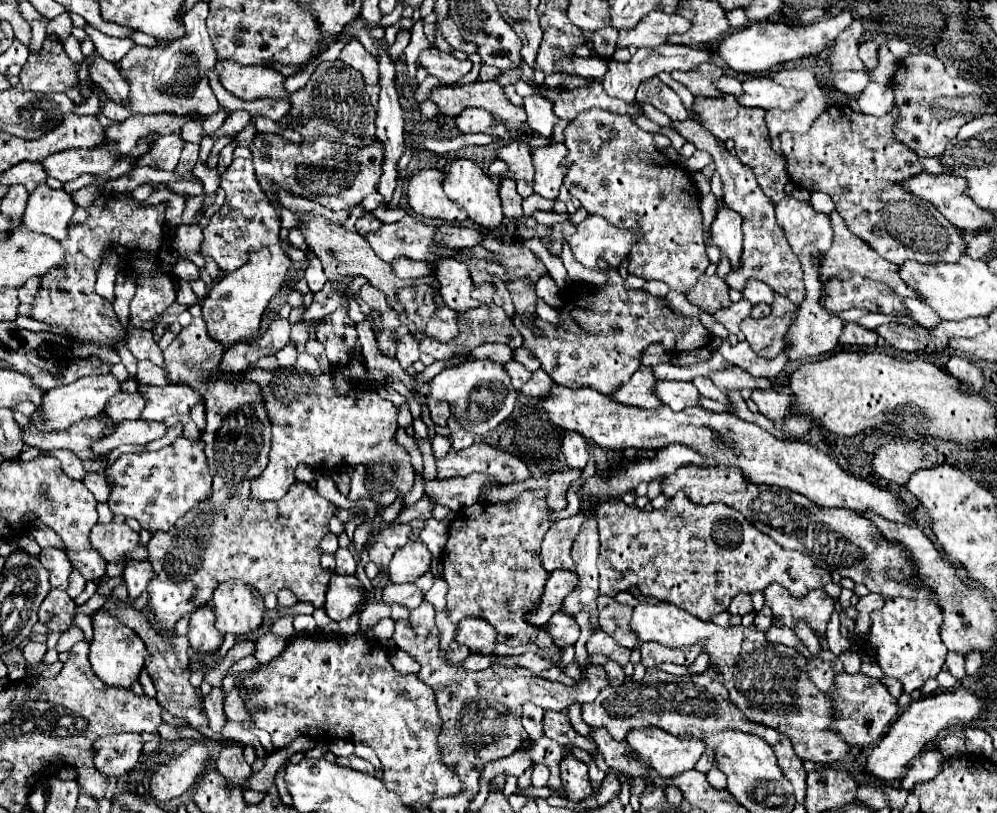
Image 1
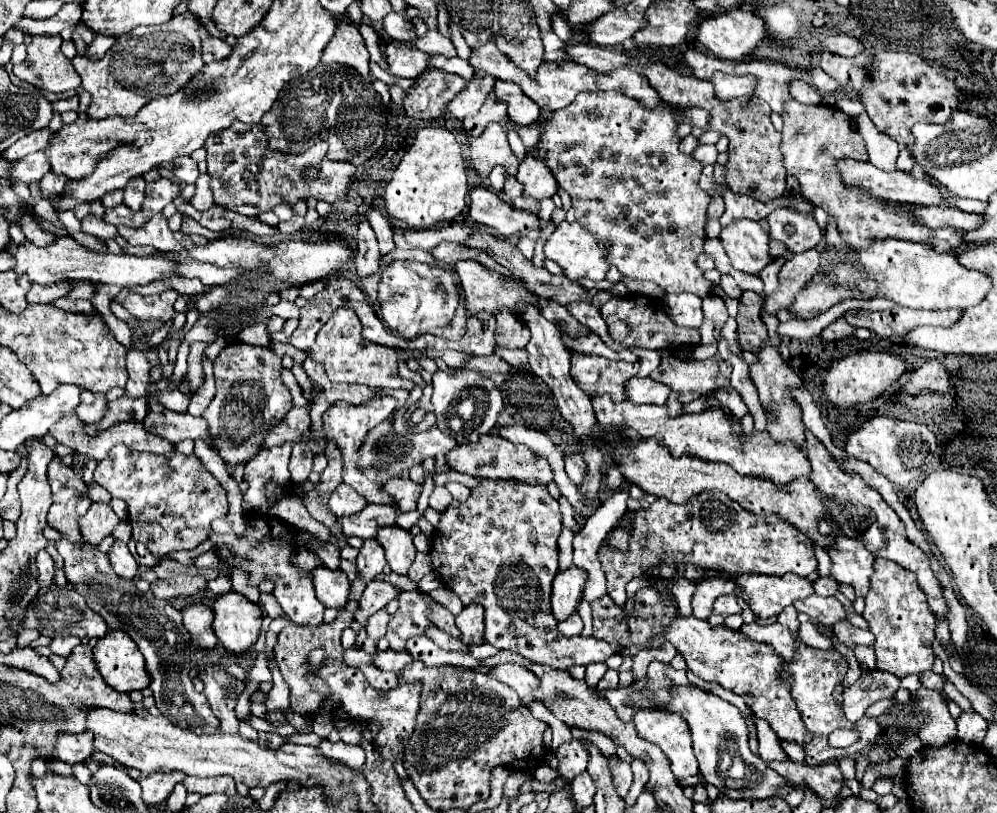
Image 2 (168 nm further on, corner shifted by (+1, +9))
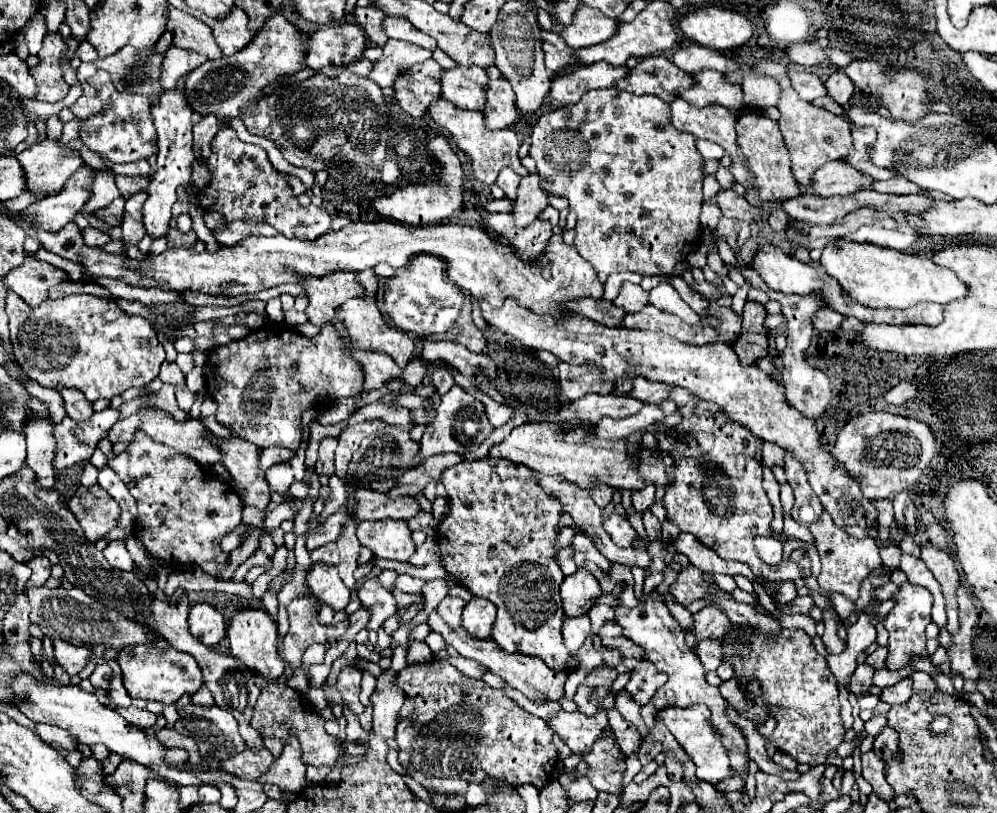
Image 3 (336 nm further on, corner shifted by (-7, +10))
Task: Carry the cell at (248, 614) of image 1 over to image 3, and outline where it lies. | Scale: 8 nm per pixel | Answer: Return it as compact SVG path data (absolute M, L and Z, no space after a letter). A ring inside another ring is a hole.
M240 609L234 613L234 617L228 623L228 641L230 641L230 649L232 655L236 659L240 659L250 671L254 671L256 675L262 675L266 679L276 679L280 675L284 675L286 671L286 663L284 659L278 655L278 631L276 631L276 623L274 619L262 611L262 609Z

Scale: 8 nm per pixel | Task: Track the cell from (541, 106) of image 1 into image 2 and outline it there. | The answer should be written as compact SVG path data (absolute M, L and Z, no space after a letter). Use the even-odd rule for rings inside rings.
M498 80L494 84L494 94L500 102L504 102L508 106L508 116L514 124L530 126L538 120L538 116L540 116L538 104L532 102L526 94L522 94L522 90L518 86Z

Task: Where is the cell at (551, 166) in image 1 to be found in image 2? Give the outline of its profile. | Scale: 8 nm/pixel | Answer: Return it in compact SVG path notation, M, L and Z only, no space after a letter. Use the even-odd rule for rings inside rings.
M536 148L528 150L526 158L520 162L516 178L524 186L522 192L524 196L544 200L544 198L552 198L558 192L558 184L552 172L548 170L548 166L542 162L542 158L538 158L538 154L540 152Z

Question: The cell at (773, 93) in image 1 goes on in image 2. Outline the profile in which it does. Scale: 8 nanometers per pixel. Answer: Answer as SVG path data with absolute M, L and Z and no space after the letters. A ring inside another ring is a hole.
M714 72L710 82L714 84L714 96L718 100L734 100L742 96L752 96L754 92L754 78L742 78L742 76L726 76L722 72Z

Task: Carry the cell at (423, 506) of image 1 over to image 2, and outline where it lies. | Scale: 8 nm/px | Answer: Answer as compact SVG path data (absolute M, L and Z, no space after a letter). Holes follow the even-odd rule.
M368 504L358 514L338 518L338 526L346 538L358 536L366 540L366 538L374 538L382 526L392 526L396 522L396 516L398 516L398 510L394 506Z

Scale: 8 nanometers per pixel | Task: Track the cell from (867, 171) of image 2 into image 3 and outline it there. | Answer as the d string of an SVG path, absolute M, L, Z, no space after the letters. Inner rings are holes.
M836 159L818 169L818 173L814 175L814 187L810 187L808 191L822 197L850 195L860 189L872 187L872 183L874 179L870 175L858 171L846 159Z

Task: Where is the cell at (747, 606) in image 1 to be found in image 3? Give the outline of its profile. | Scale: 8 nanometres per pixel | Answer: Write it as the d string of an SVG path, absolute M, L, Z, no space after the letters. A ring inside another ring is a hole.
M710 605L710 607L704 607L700 613L694 615L694 633L700 639L704 637L724 637L728 631L732 629L732 623L730 619L726 617L724 609L716 607L716 605Z

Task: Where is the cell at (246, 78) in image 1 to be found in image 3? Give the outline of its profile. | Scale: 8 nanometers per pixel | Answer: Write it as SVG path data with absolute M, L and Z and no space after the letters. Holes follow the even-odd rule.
M170 5L168 29L174 31L174 45L176 47L196 51L200 55L206 55L208 59L222 57L222 49L214 41L212 29L206 23L202 23L200 19L196 19L180 9L174 9L172 5Z

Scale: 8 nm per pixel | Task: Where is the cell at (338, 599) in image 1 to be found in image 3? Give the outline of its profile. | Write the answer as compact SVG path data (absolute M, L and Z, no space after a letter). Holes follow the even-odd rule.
M314 565L306 577L310 591L334 611L342 611L350 603L350 591L342 583L338 569L332 565Z

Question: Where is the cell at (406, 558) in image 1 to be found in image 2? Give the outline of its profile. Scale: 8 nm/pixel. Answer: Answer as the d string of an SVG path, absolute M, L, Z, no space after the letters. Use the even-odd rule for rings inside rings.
M384 526L378 530L374 540L384 548L386 562L396 574L408 574L408 568L414 562L416 548L412 544L412 534L400 526Z

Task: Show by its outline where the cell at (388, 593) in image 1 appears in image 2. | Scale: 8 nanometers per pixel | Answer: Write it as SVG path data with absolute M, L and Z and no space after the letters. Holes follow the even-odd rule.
M382 580L370 582L370 584L366 586L362 598L358 600L360 608L354 612L356 622L360 622L362 626L366 626L366 624L368 624L368 618L370 618L374 612L382 610L390 600L398 598L398 594L400 594L400 592L398 592L394 586L390 586L388 582L382 582Z

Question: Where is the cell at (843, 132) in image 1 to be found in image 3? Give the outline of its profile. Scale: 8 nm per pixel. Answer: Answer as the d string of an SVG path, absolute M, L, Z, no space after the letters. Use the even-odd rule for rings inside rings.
M794 89L782 91L780 101L778 101L778 109L780 109L778 125L782 129L786 145L790 147L794 177L800 185L812 187L814 185L814 173L826 161L848 157L850 151L854 149L854 139L850 133L850 121L842 115L834 115L822 107L816 107L808 101L802 101Z

